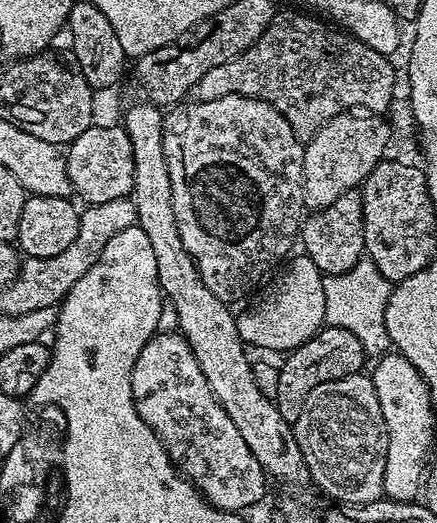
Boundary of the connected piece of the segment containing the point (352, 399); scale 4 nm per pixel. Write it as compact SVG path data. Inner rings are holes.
M365 372L320 383L304 399L304 411L300 411L292 428L310 472L310 481L318 484L332 500L343 501L346 507L383 500L388 431L384 427L384 415L380 415L376 387Z

